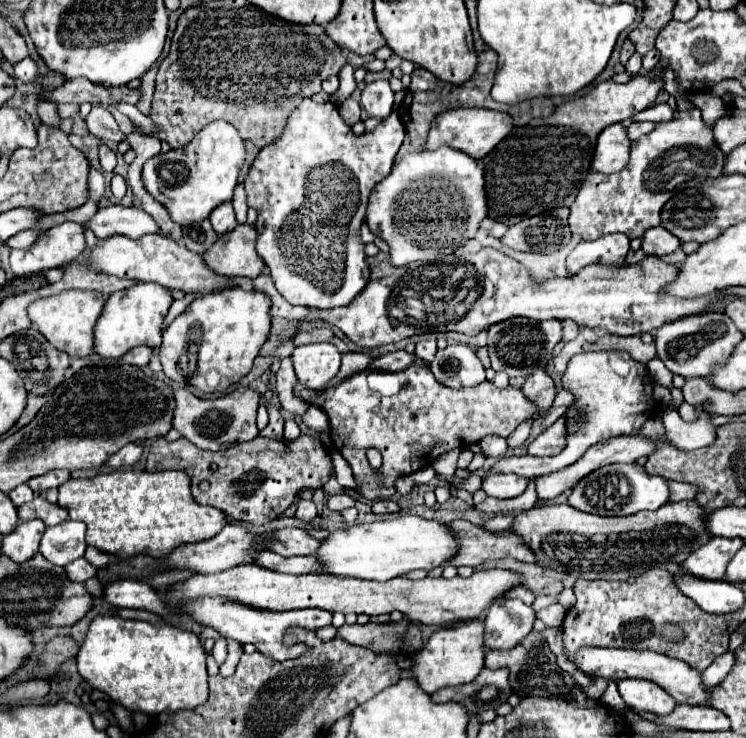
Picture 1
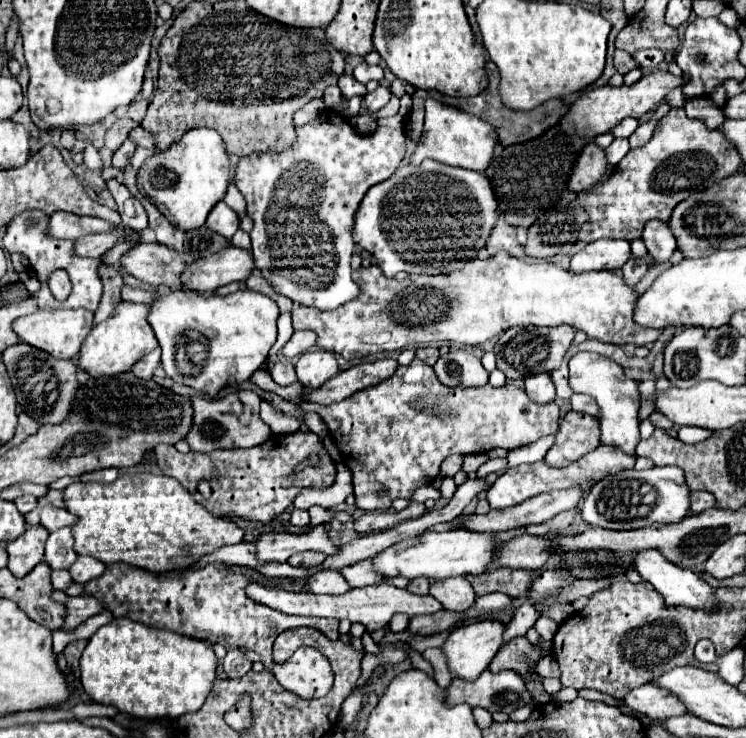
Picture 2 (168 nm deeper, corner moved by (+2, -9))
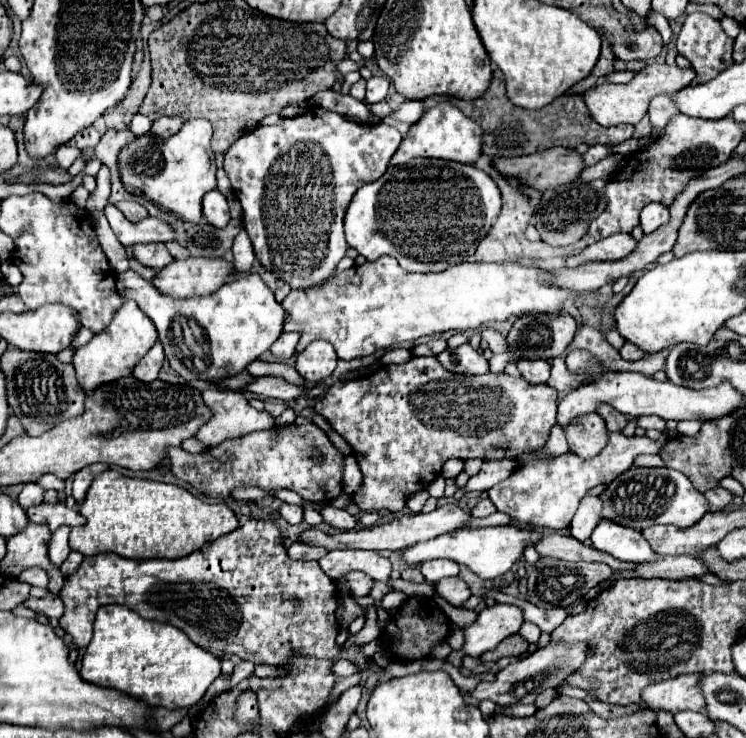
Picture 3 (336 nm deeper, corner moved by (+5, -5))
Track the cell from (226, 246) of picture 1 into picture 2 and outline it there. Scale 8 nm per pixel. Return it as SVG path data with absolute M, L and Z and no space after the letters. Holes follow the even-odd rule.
M229 245L211 257L189 263L181 273L181 285L191 291L211 293L231 281L245 281L253 267L249 251Z

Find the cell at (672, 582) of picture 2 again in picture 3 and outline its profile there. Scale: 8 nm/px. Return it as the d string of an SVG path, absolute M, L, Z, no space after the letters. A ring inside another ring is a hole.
M600 521L590 539L598 551L604 551L620 561L654 563L658 559L656 551L646 543L640 531L610 521Z

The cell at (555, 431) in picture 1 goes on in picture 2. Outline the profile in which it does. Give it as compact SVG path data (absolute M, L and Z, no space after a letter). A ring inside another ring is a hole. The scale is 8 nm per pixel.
M569 411L561 421L561 429L555 435L553 447L545 455L545 463L557 467L571 465L601 445L599 435L599 421L595 417Z

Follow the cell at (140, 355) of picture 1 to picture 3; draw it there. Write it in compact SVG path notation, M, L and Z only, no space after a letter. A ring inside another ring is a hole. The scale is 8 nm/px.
M156 343L140 361L138 365L134 367L134 377L144 381L144 383L150 383L154 379L158 379L158 371L164 363L164 351L162 351L162 345Z

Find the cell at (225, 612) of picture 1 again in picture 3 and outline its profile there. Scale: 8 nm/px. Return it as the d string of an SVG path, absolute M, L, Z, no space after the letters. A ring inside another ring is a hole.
M248 519L236 531L172 561L134 561L116 553L86 557L80 569L66 577L60 591L66 605L60 627L76 647L86 647L92 639L96 611L102 605L118 603L146 619L174 623L196 645L214 655L230 653L256 665L280 665L290 655L286 647L304 649L306 655L320 659L336 657L340 649L336 647L334 581L320 569L318 561L290 559L282 541L274 539L280 539L274 523ZM296 594L310 603L298 613L292 603Z

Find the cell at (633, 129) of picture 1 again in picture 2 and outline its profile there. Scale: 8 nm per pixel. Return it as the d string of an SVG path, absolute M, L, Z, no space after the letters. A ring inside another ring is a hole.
M615 139L605 151L607 151L605 155L607 155L609 163L611 163L611 165L613 165L613 163L617 165L619 159L627 155L627 151L629 151L629 141L627 141L627 139Z

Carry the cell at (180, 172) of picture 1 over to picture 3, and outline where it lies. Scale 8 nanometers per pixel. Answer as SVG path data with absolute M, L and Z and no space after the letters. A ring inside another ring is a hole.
M190 119L176 135L164 141L150 137L150 133L136 137L118 157L126 191L152 201L158 209L174 213L182 221L198 223L202 219L202 197L216 189L216 163L210 141L212 125L208 119Z

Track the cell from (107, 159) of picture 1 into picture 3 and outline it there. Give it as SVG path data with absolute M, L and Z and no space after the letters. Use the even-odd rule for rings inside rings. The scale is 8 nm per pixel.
M118 201L116 207L118 207L132 223L134 223L134 221L140 221L140 219L144 219L144 217L148 217L148 211L146 211L140 203L136 203L136 201Z

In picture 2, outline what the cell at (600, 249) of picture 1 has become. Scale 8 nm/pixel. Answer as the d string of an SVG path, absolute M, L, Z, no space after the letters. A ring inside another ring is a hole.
M599 239L585 245L579 253L571 257L571 271L601 271L601 269L621 269L631 257L629 241L625 239Z

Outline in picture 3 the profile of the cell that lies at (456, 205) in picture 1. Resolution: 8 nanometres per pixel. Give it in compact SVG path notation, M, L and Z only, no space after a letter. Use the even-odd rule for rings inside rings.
M448 161L434 167L390 167L382 179L368 183L354 195L344 217L344 233L348 245L368 261L392 255L406 271L444 271L448 265L462 263L474 255L478 243L500 215L500 207L500 189L490 175L474 165Z

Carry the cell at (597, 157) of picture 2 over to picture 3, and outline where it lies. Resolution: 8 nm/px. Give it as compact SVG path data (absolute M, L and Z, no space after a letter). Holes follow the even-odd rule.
M554 147L526 157L494 159L494 167L508 177L518 177L528 187L546 191L572 183L576 177L580 177L586 165L578 151L566 147Z

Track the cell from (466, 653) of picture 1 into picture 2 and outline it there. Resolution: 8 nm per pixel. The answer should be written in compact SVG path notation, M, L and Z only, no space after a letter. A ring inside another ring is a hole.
M501 621L469 623L453 631L443 645L451 675L465 681L477 679L501 649L503 631L505 625Z

